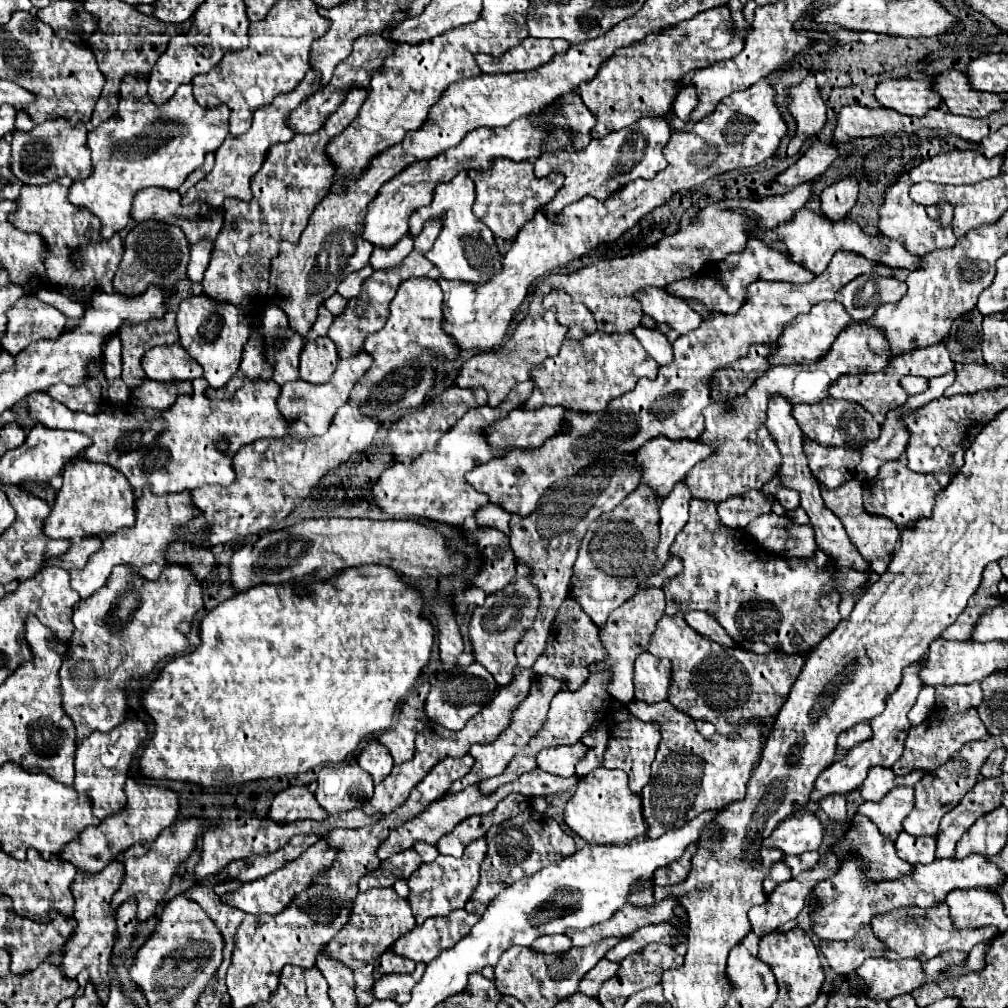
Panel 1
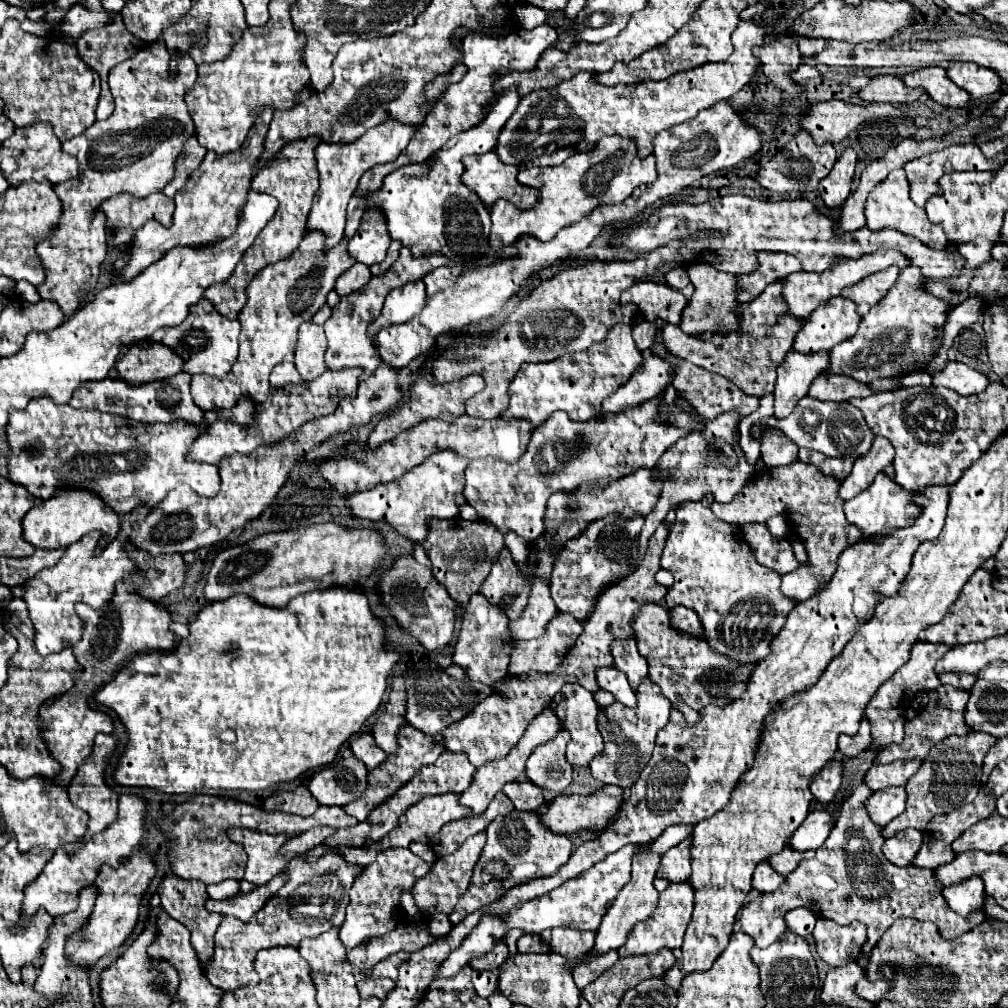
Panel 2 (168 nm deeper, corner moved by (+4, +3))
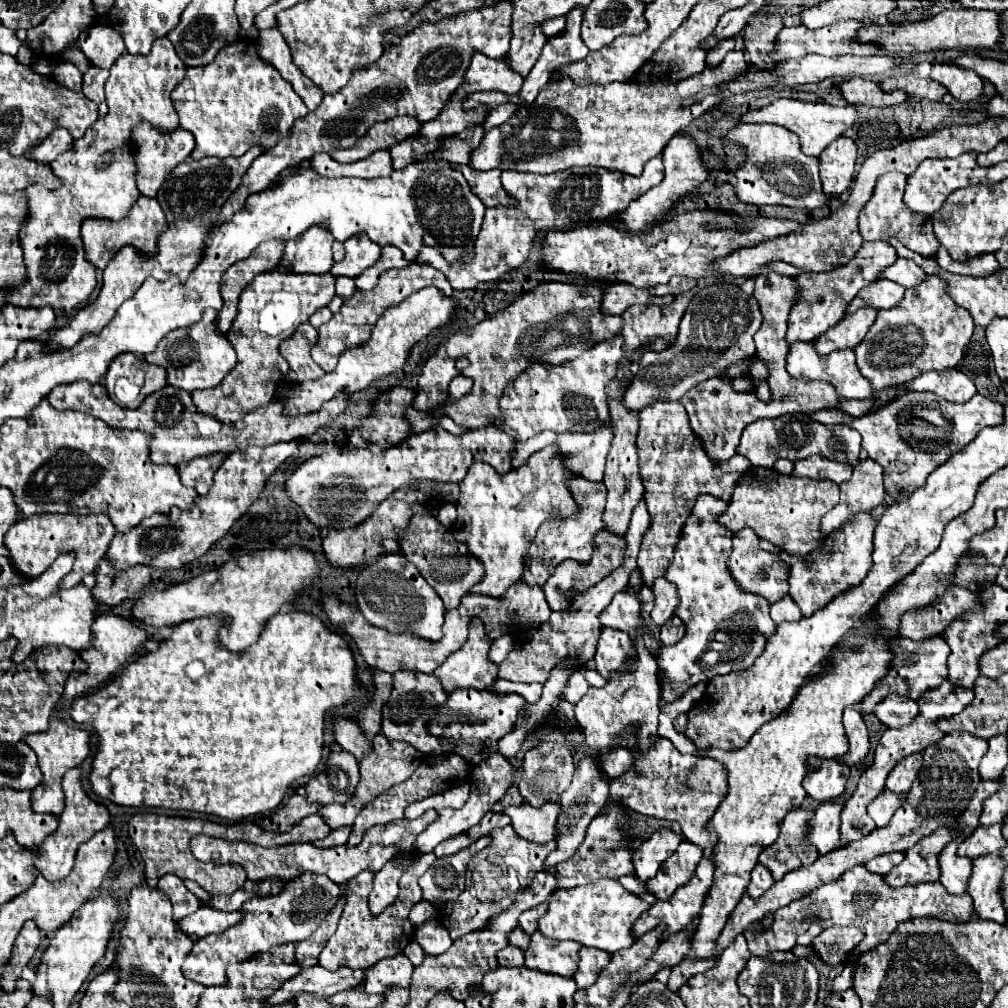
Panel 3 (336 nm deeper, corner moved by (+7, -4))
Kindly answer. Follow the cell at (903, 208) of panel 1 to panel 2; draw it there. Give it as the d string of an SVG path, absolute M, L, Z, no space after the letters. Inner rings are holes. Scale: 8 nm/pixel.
M892 170L886 180L882 180L868 196L866 200L866 220L870 230L880 230L880 228L896 228L898 232L906 232L908 236L914 236L922 244L930 248L946 248L948 238L944 236L944 228L940 224L932 224L922 208L918 208L912 198L910 198L910 184L906 180L904 170Z

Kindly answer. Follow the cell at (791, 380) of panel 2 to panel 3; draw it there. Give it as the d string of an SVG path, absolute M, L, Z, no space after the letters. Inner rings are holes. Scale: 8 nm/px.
M793 343L791 353L787 357L787 371L797 377L797 379L819 379L825 383L831 383L837 391L839 397L845 399L867 399L873 393L871 383L861 375L857 363L855 363L855 353L853 349L843 349L843 351L833 351L829 355L817 355L813 343Z

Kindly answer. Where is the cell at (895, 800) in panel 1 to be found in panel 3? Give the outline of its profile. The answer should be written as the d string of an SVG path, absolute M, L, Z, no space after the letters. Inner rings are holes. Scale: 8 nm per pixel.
M883 791L877 799L873 799L867 807L869 817L877 823L877 827L885 827L889 823L889 819L893 817L893 813L901 807L901 803L905 801L905 795L897 795L893 791Z

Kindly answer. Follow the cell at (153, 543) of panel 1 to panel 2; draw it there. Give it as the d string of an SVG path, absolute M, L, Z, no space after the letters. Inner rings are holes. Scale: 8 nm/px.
M138 508L136 512L128 512L122 516L122 528L118 536L108 542L100 554L96 552L100 542L100 532L90 532L70 548L66 548L66 554L60 558L60 562L52 568L46 568L44 572L38 572L32 580L24 584L24 600L28 604L30 618L36 628L36 650L42 656L48 656L52 652L60 652L64 646L76 644L80 640L80 628L82 620L74 612L74 602L86 602L94 608L100 608L104 602L108 602L114 594L116 580L124 580L124 576L136 574L138 566L130 558L130 550L126 550L122 544L130 544L132 528L136 522L144 520L152 508Z

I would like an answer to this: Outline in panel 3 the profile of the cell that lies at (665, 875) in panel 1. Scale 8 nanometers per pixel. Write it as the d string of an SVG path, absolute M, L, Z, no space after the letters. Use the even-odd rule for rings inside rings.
M683 843L667 861L665 865L659 867L657 875L653 879L649 879L649 887L647 891L653 893L657 899L669 899L669 895L673 895L673 891L681 885L685 885L697 863L703 857L703 849L693 845L693 843Z

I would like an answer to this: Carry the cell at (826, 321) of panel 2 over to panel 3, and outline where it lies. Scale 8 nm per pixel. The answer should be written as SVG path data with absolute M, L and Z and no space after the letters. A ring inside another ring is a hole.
M863 307L861 311L847 315L845 319L841 319L841 323L815 339L817 353L827 355L837 349L853 349L867 335L869 327L873 325L873 319L877 319L877 309L873 307Z

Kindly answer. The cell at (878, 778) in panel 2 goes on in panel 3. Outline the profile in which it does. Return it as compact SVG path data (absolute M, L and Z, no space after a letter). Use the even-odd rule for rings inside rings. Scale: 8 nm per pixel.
M921 753L901 759L901 763L889 773L885 789L893 791L893 793L907 793L911 789L911 783L917 779L921 763L923 763L923 755Z

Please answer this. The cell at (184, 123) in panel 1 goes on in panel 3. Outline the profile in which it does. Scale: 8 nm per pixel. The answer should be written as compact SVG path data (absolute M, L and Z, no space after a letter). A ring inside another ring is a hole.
M167 37L157 39L149 55L123 53L113 63L105 85L109 113L99 117L69 151L57 155L57 159L51 163L53 173L61 179L63 185L57 191L39 191L35 187L25 189L29 213L19 229L19 243L25 253L27 281L11 289L1 289L9 305L51 305L57 317L67 317L89 299L97 285L97 271L85 259L79 227L87 217L121 221L137 201L141 193L135 185L137 169L133 163L135 157L129 151L127 137L131 135L131 129L141 121L153 123L153 127L163 133L179 127L179 119L169 93L185 79L185 71L185 63L177 57L173 43Z

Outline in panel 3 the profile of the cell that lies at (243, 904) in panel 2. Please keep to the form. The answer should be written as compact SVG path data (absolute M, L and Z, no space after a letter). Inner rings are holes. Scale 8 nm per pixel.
M199 907L195 913L177 921L177 925L179 925L179 931L183 931L187 937L199 939L211 933L217 935L221 931L227 931L237 923L237 919L241 919L241 913L237 911L225 913L225 911L213 911L209 907Z

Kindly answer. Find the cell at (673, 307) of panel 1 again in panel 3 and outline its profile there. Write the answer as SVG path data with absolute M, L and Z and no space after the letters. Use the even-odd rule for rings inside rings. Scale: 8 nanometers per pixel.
M601 283L603 289L603 303L601 311L609 315L621 315L627 307L635 303L657 303L657 305L667 305L673 301L673 295L665 297L653 297L645 289L637 289L629 283Z

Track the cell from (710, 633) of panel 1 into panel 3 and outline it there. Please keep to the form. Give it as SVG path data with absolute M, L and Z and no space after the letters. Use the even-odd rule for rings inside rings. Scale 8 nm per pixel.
M671 617L663 629L659 631L659 641L663 641L663 645L675 645L677 641L681 641L685 635L685 627L681 623L679 617Z

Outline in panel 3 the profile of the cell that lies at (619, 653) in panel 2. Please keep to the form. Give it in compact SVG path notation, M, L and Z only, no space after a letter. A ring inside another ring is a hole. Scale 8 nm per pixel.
M603 627L595 651L595 669L607 679L633 655L633 641L623 631L613 631Z

